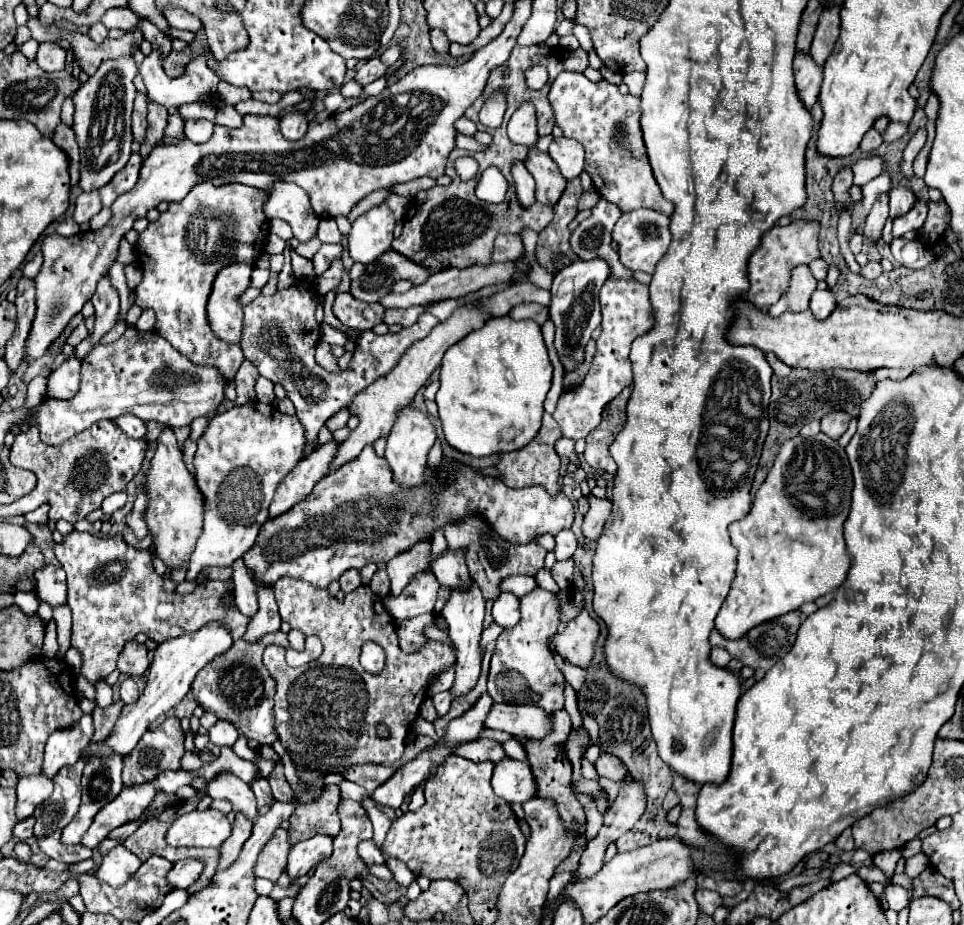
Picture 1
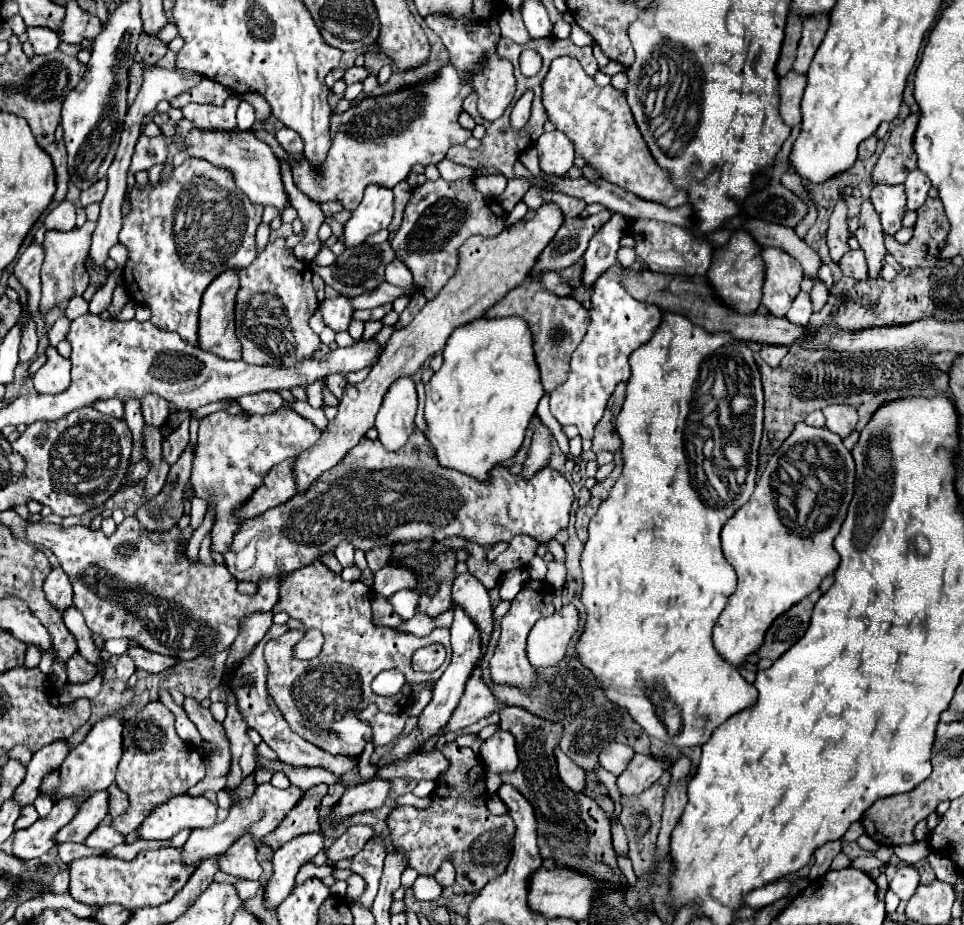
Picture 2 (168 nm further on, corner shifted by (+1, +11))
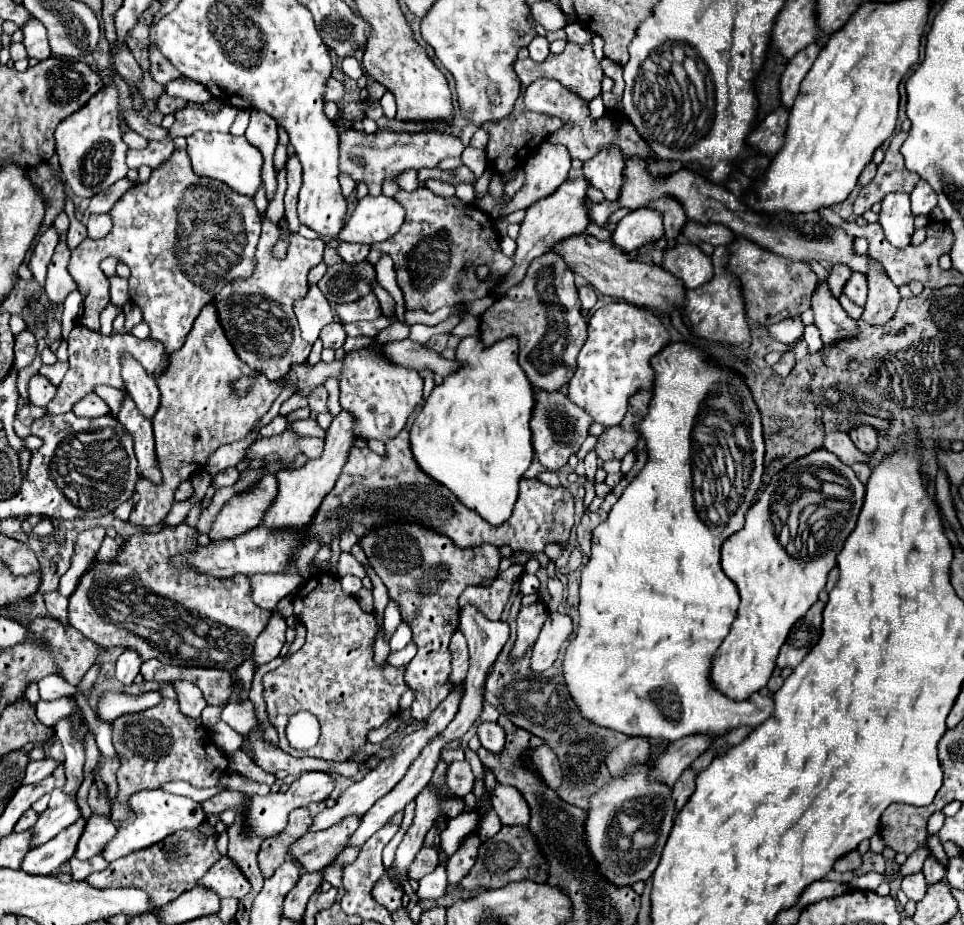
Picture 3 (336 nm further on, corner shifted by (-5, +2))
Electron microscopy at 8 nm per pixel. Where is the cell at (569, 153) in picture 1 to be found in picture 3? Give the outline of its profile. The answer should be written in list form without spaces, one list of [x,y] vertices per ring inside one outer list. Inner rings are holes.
[[[544,142],[536,154],[532,154],[524,162],[524,186],[516,192],[516,196],[502,208],[499,218],[508,216],[510,212],[516,212],[522,208],[528,208],[540,198],[550,196],[556,192],[556,188],[568,178],[570,170],[570,154],[564,146],[560,144],[550,144]]]

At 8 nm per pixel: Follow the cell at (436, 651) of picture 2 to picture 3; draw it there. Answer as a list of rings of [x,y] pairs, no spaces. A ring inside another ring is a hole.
[[[404,524],[404,526],[378,526],[370,530],[366,536],[358,540],[364,554],[368,556],[370,568],[380,576],[384,586],[388,588],[390,600],[400,606],[402,620],[410,624],[414,636],[414,644],[418,648],[412,662],[406,666],[406,686],[414,692],[414,702],[410,706],[410,716],[414,720],[426,720],[430,712],[450,694],[454,686],[450,686],[450,672],[452,672],[452,656],[450,656],[450,636],[458,630],[458,598],[468,586],[482,586],[486,578],[498,576],[500,566],[500,550],[492,544],[482,544],[478,548],[458,548],[448,536],[440,532],[432,532],[426,526],[418,524]]]

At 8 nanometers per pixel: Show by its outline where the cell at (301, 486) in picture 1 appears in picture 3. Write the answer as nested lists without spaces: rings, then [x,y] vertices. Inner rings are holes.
[[[272,474],[262,476],[262,480],[246,492],[240,492],[226,500],[222,510],[216,514],[212,528],[208,532],[210,540],[226,540],[242,536],[262,522],[266,508],[278,494],[278,484]]]

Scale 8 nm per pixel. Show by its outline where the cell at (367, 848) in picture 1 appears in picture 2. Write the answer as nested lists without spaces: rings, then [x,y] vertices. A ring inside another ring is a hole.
[[[356,825],[356,827],[350,827],[334,845],[328,853],[328,859],[330,859],[330,865],[338,859],[344,859],[344,857],[354,857],[358,855],[360,849],[364,849],[364,843],[368,843],[368,839],[372,837],[372,829],[366,827],[366,825]]]

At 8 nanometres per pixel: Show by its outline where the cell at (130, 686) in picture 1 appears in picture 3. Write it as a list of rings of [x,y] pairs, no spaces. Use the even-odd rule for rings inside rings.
[[[126,648],[116,660],[116,678],[122,684],[132,684],[140,672],[140,664],[142,664],[142,660],[140,660],[138,652],[134,652],[132,648]]]

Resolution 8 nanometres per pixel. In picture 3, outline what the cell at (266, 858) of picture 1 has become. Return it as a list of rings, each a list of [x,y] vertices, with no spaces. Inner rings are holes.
[[[222,856],[208,874],[198,880],[198,886],[212,890],[220,898],[244,898],[250,892],[250,884],[246,876],[234,866],[234,862],[228,856]]]

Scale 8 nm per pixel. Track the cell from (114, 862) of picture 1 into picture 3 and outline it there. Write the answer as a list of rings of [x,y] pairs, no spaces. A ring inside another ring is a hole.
[[[92,814],[86,820],[86,828],[78,840],[78,848],[74,852],[74,858],[78,860],[88,860],[94,854],[100,854],[104,844],[114,838],[116,826],[112,822],[110,816],[102,816],[102,814]]]

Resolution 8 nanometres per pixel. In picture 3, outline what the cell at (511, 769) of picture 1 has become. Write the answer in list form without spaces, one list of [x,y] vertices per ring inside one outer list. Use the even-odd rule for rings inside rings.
[[[482,722],[482,724],[478,726],[476,734],[478,734],[478,738],[480,738],[480,742],[482,742],[482,746],[484,746],[486,750],[500,752],[500,750],[504,748],[506,736],[504,736],[504,730],[502,730],[498,724],[494,724],[494,722]]]

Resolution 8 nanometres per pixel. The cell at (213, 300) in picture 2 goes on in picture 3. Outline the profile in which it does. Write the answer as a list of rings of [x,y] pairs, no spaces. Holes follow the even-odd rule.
[[[214,304],[202,308],[184,346],[170,354],[170,364],[166,372],[156,378],[156,384],[160,390],[160,408],[154,414],[152,428],[154,452],[158,452],[158,468],[162,468],[162,484],[138,480],[132,496],[134,508],[128,518],[130,524],[144,528],[160,524],[174,504],[174,490],[178,484],[202,470],[218,446],[242,440],[282,392],[278,382],[268,382],[266,376],[252,370],[236,356],[218,322]],[[242,376],[258,376],[258,384],[254,384],[246,396],[234,392],[234,380]]]

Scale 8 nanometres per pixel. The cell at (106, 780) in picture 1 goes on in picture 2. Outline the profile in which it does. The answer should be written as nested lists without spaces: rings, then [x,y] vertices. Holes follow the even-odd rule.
[[[64,799],[54,805],[52,813],[46,819],[38,819],[32,827],[16,831],[12,853],[20,859],[36,859],[56,847],[56,831],[70,823],[72,815],[82,807],[84,799]]]

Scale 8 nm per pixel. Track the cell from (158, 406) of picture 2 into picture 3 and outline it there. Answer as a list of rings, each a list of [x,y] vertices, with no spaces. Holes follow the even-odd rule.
[[[122,356],[122,380],[126,380],[126,392],[136,402],[138,410],[152,418],[158,410],[158,386],[152,376],[132,356]]]

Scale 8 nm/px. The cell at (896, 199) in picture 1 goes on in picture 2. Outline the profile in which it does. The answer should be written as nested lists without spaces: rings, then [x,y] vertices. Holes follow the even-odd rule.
[[[876,185],[870,197],[882,219],[884,233],[894,235],[902,227],[902,217],[906,213],[904,185]]]

